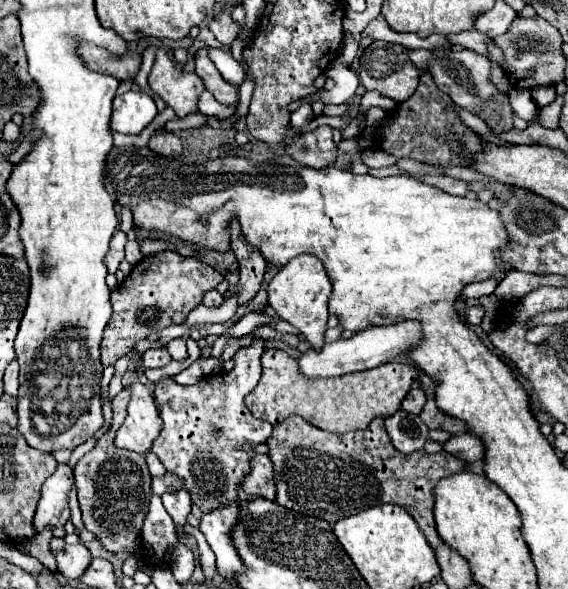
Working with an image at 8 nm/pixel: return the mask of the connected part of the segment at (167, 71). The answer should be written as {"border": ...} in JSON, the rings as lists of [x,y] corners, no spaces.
{"border":[[[166,48],[156,50],[156,60],[148,76],[148,84],[154,94],[158,94],[168,106],[172,106],[178,118],[196,110],[196,102],[204,84],[196,72],[182,72],[176,68],[174,60],[168,56]]]}

